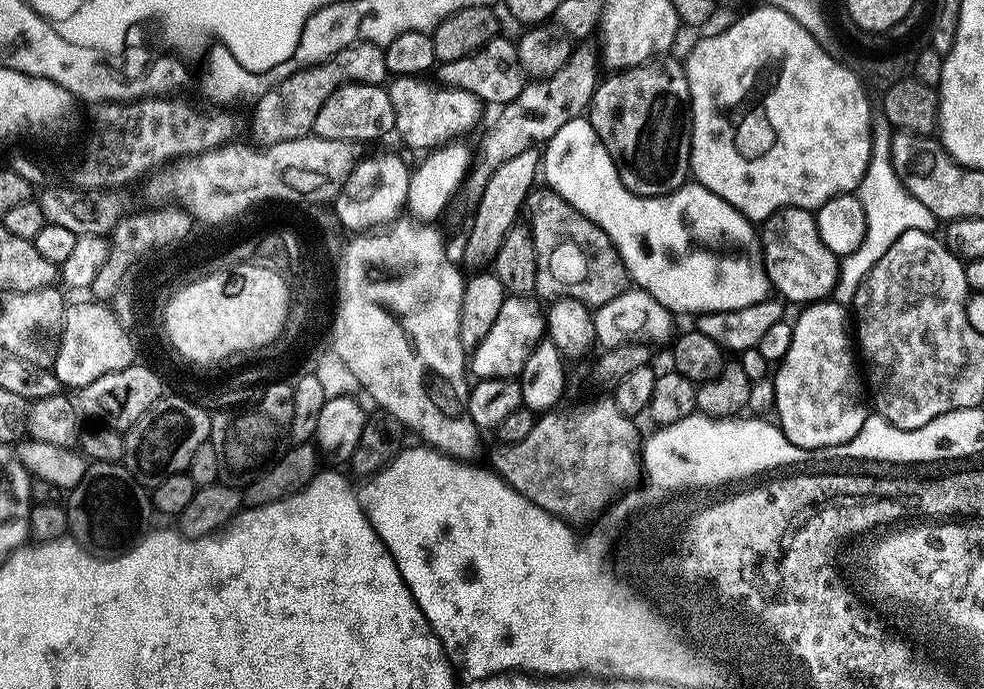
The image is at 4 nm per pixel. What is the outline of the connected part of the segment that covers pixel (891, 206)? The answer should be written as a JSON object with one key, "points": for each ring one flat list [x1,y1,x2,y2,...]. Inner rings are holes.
{"points":[[873,127,870,162,866,166,858,189,862,210,866,210,866,238,862,238,862,246,858,246,854,254,840,260,840,280,836,284,834,300,835,303,845,306,851,305,862,278,872,269,874,262,878,262,878,258,882,258,882,254,890,250,890,246,902,233,915,228,923,232,935,233,938,227,936,216,930,214,930,210,926,210,926,206,922,206,922,202,918,202,902,186,892,165,892,136,889,129,884,128]]}

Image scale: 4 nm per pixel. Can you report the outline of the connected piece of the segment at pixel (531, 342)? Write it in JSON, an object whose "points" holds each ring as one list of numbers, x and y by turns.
{"points":[[508,294,502,302,502,310,498,310,498,318,494,318,494,326,490,326,490,334,480,340,479,346,474,349,470,356,470,372,473,377,485,380,486,378,513,378,519,377,520,372,526,366,526,358,536,348,536,345,546,336,546,312,543,307,532,301,533,297,528,294]]}

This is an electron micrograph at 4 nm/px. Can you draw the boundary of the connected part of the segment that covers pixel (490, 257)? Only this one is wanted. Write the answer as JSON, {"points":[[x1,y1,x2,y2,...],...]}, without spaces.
{"points":[[535,147,527,148,522,154,510,158,510,162,502,162,494,174,490,174,490,182,486,182,486,190,482,190,482,198,471,217,472,229,468,232,468,241,464,244,464,260,472,270,484,270,495,261,498,246,502,246,502,238,506,238,506,230,518,222,516,216,520,207,527,205,532,183,542,168,542,156]]}

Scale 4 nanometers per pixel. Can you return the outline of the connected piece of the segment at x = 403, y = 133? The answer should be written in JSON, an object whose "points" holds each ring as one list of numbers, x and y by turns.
{"points":[[398,76,387,85,387,90,390,102,394,106,395,135,400,135,412,148,435,150,453,143,457,138,464,138,464,135,479,122,482,102,466,90,440,86,435,92,434,89,427,88,424,82,423,79,414,76]]}

